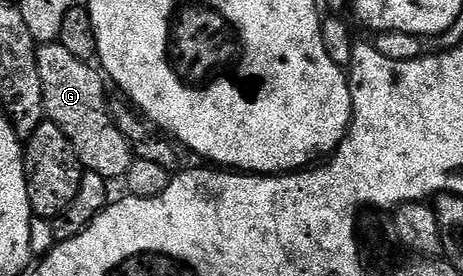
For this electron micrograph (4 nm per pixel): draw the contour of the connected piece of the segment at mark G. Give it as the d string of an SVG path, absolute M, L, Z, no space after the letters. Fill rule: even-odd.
M58 43L41 44L35 58L47 120L54 122L66 139L70 139L81 166L87 172L109 179L123 178L134 158L122 131L118 131L112 121L110 101L104 98L105 78L95 68L92 70L89 62L70 55L70 51Z

